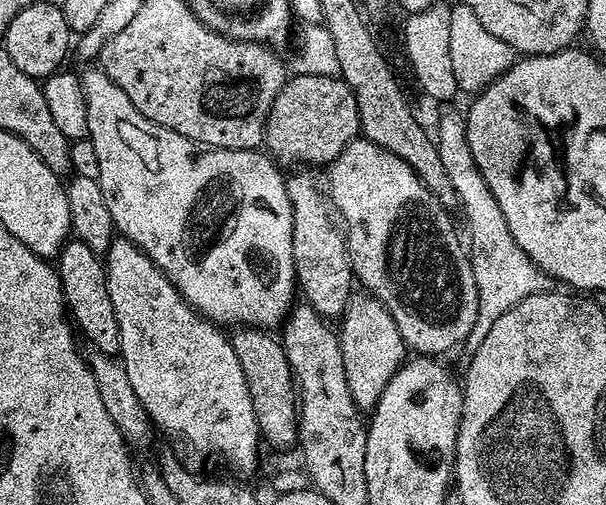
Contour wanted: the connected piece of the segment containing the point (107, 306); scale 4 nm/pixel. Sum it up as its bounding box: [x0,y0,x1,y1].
[57,240,118,355]

